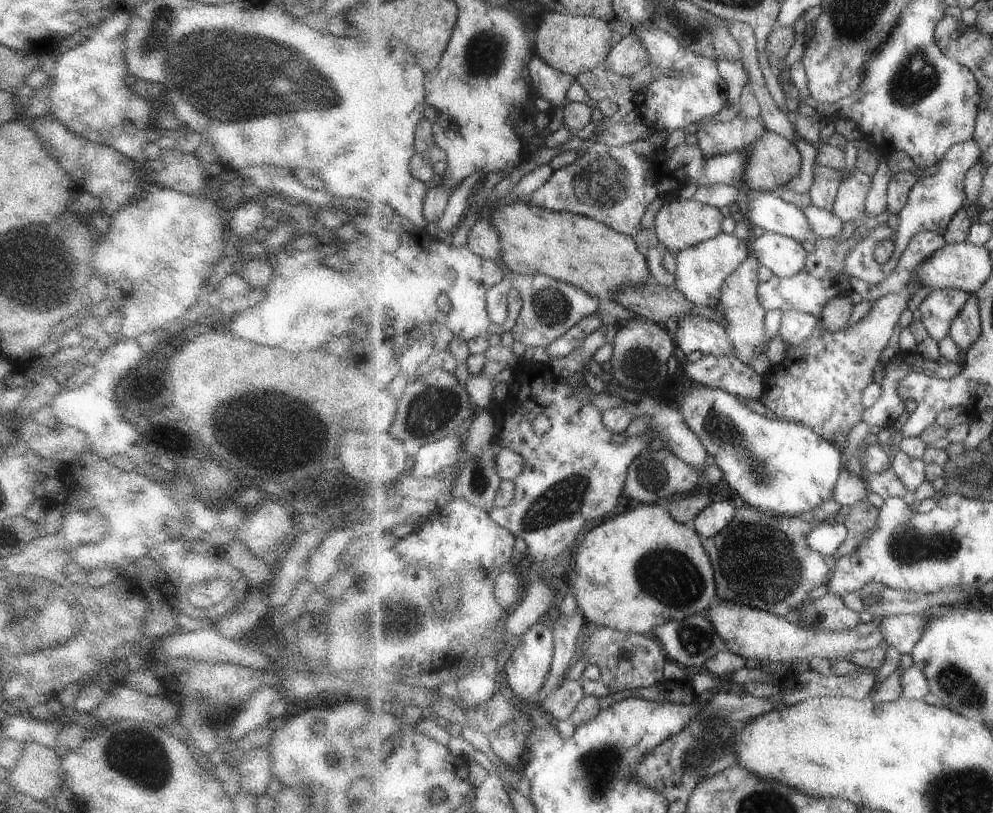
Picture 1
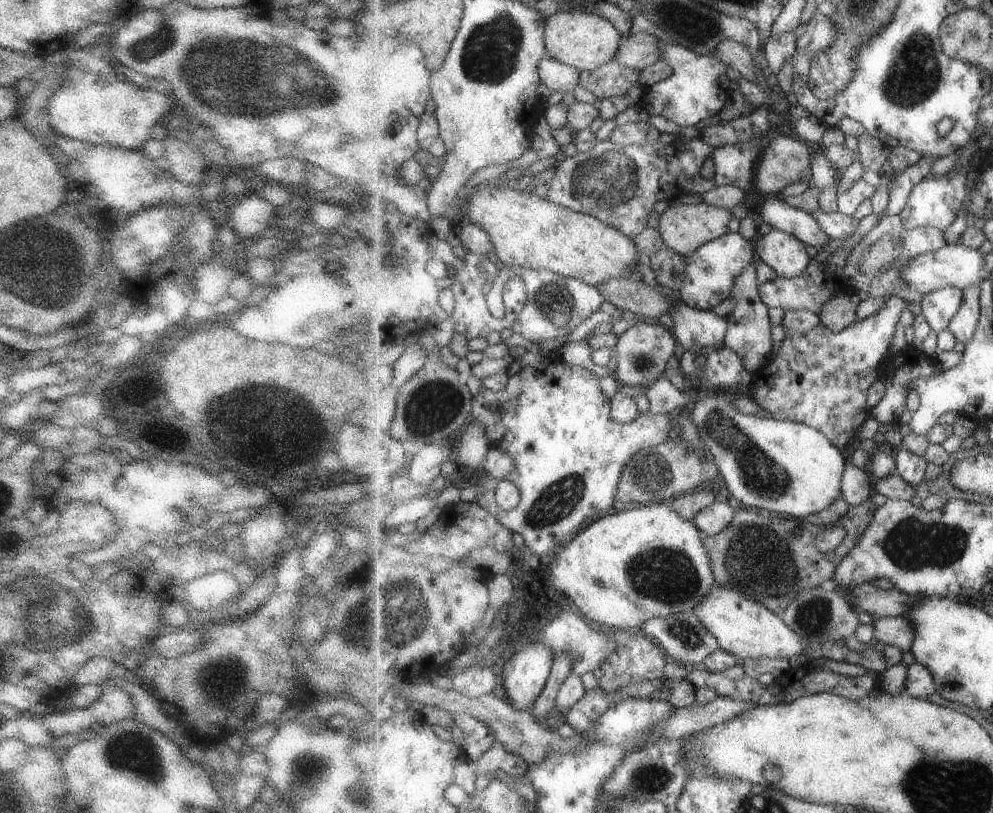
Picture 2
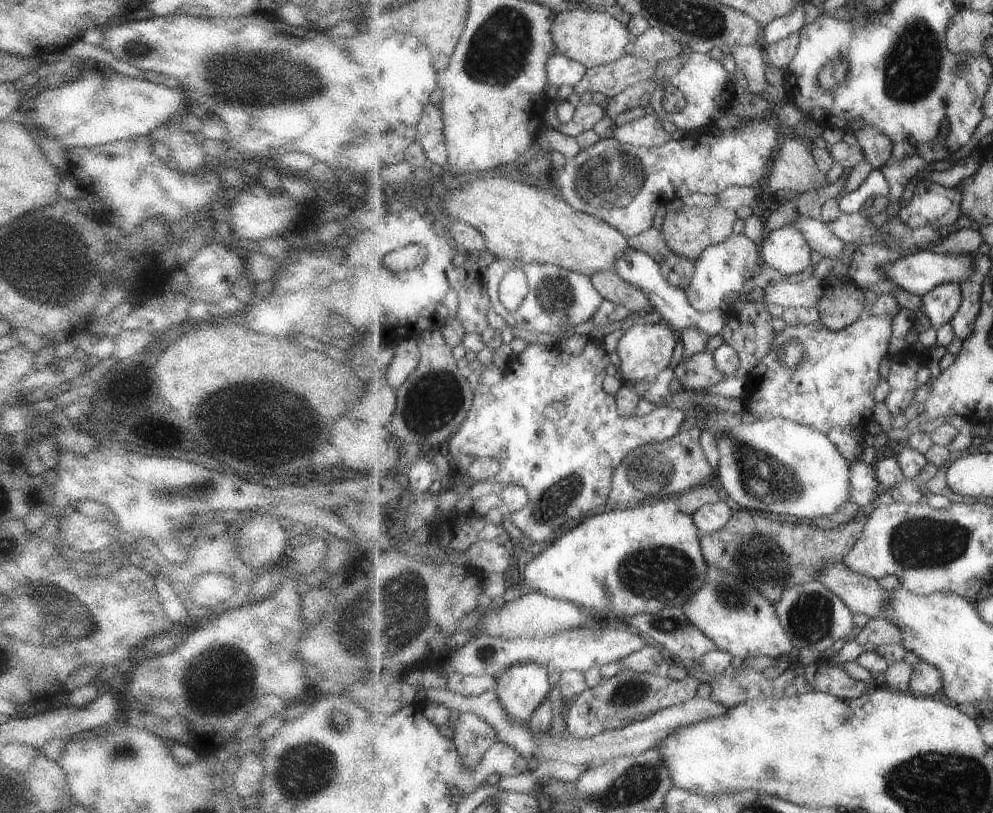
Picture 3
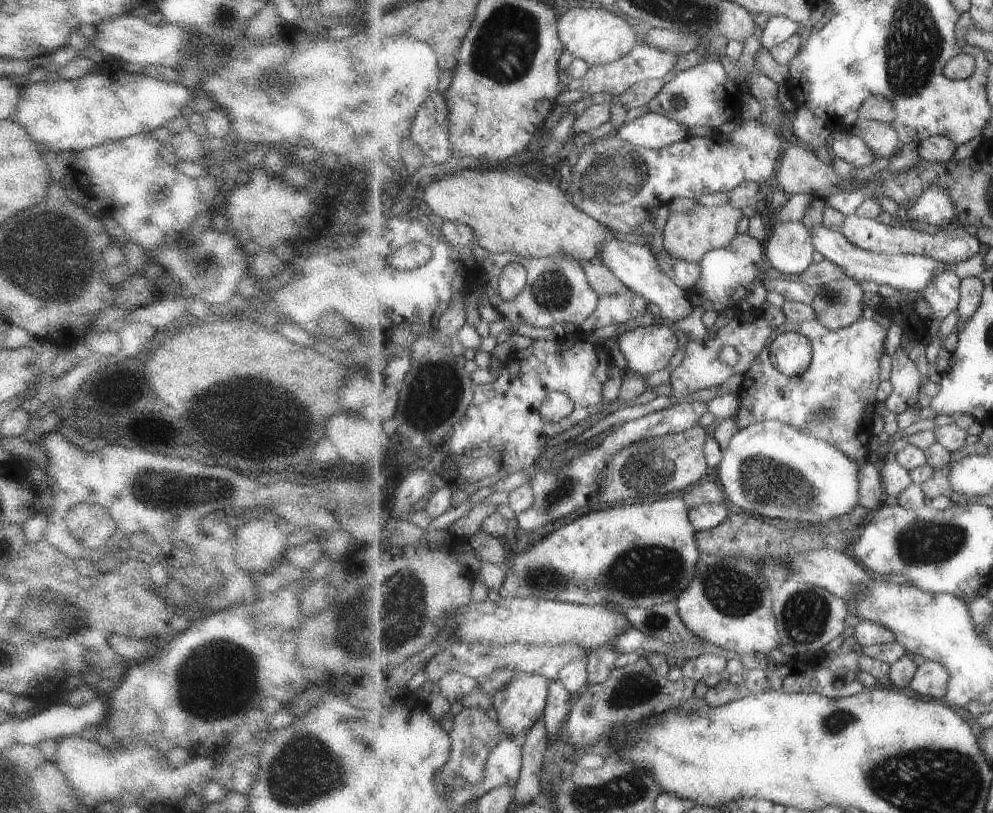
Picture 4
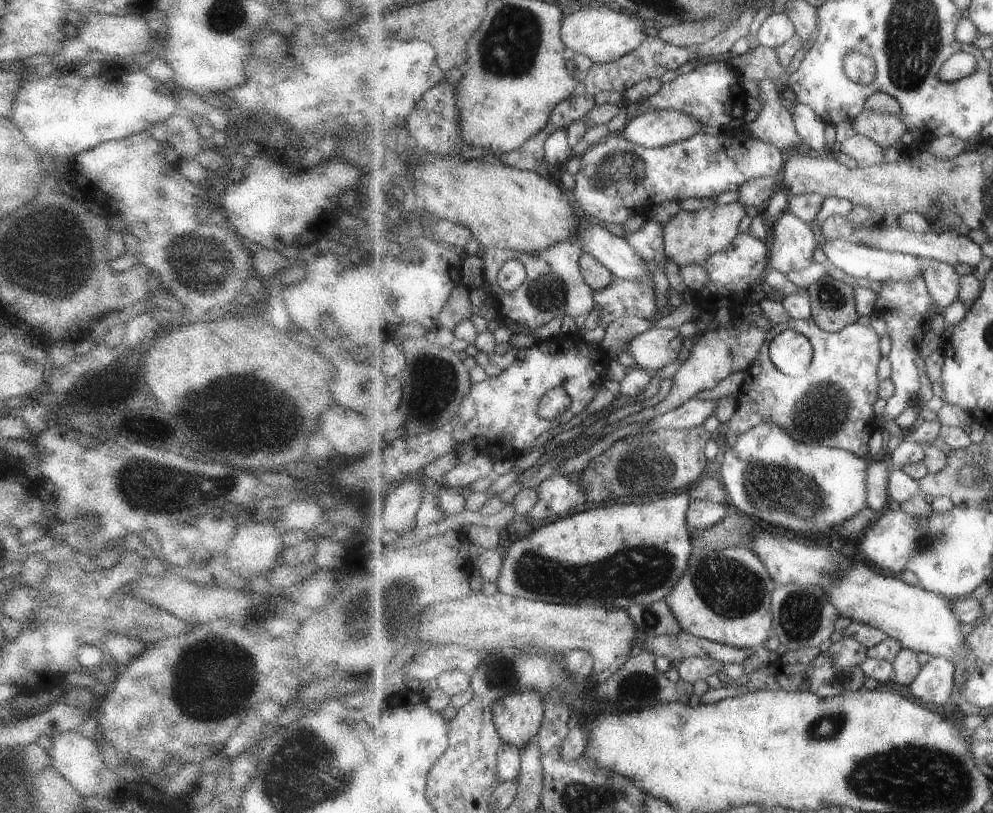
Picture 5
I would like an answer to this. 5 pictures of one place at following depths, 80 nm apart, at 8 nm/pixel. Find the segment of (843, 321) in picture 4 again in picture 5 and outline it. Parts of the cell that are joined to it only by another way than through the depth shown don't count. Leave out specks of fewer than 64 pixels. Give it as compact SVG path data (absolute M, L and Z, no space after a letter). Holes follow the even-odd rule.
M827 275L811 284L807 292L812 302L811 317L825 331L838 332L858 322L851 284Z

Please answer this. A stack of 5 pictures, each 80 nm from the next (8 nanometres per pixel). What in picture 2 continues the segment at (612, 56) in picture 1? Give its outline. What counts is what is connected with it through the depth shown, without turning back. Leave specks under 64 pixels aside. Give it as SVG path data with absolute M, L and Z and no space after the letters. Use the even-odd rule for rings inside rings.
M649 32L630 34L627 40L621 44L619 54L613 58L621 66L643 70L647 66L653 66L657 60L662 60L661 50L657 44L657 38Z

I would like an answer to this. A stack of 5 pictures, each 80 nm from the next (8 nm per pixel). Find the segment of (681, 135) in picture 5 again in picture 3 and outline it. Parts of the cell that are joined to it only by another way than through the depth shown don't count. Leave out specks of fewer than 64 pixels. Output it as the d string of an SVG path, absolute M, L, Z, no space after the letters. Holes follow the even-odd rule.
M649 114L619 126L614 130L614 138L621 143L643 147L661 147L668 144L677 134L667 132L656 118L656 114Z

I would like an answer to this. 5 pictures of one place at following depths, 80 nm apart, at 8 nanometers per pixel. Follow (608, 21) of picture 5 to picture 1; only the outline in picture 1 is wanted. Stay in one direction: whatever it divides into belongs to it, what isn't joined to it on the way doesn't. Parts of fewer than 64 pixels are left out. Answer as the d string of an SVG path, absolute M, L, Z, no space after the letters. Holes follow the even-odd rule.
M545 11L537 17L535 30L536 55L545 64L577 77L594 70L613 49L613 30L610 22L593 16L567 15L556 11Z

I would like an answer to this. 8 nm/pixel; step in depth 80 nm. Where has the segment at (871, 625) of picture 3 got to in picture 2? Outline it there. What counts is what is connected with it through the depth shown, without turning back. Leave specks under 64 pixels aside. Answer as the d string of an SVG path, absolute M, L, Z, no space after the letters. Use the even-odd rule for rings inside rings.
M905 615L877 619L872 626L873 637L877 638L877 642L883 642L886 646L897 646L903 652L910 651L917 638L917 626L914 620Z

